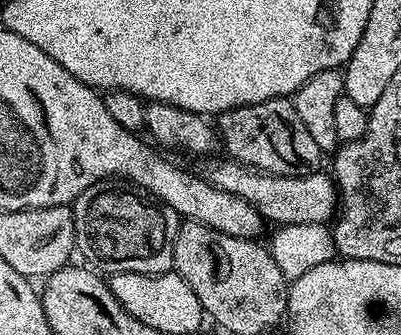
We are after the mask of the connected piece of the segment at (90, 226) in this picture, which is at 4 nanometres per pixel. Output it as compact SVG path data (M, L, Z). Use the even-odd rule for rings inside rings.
M103 182L88 186L75 198L74 242L86 260L107 264L111 273L139 272L159 276L174 266L174 239L180 217L158 199L126 182Z

